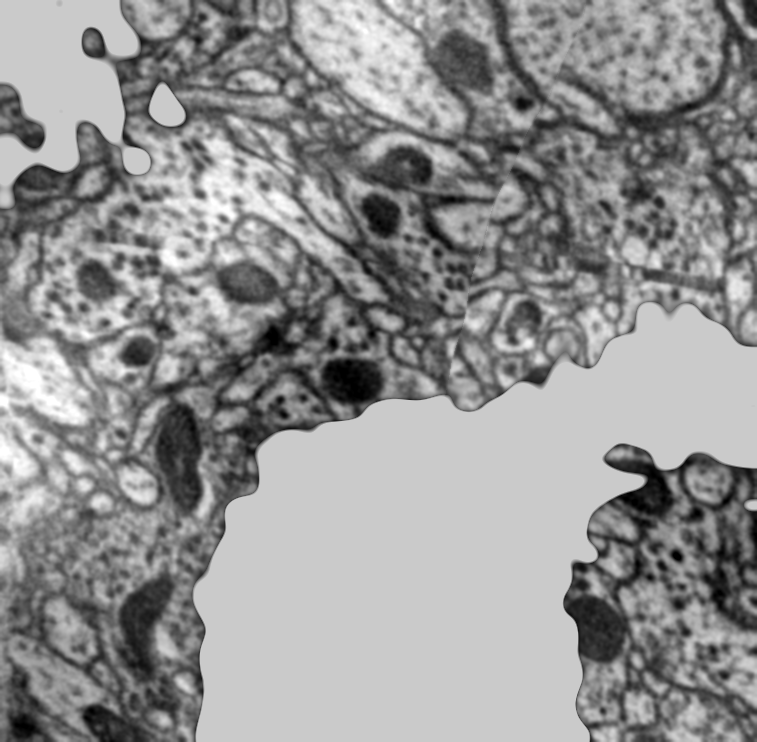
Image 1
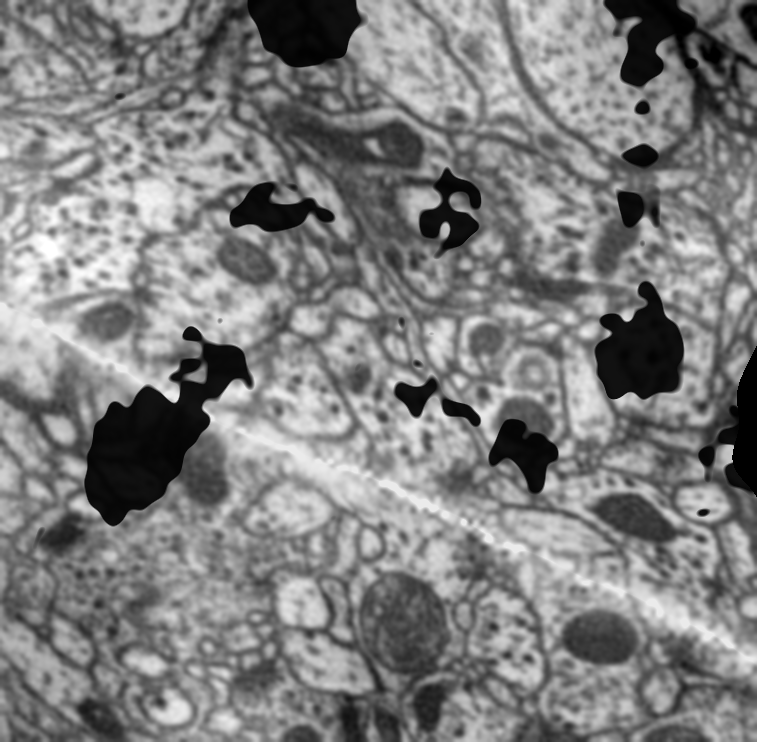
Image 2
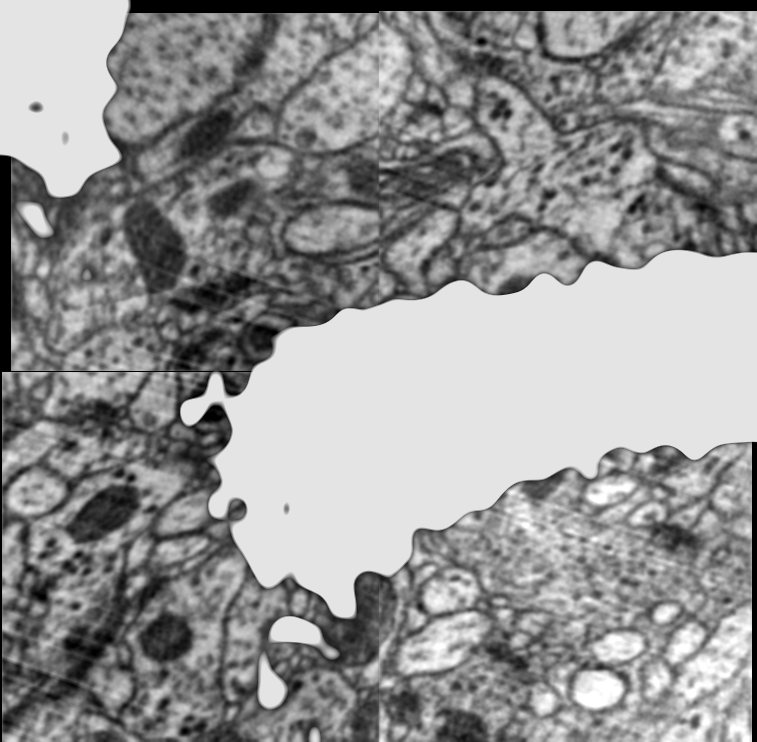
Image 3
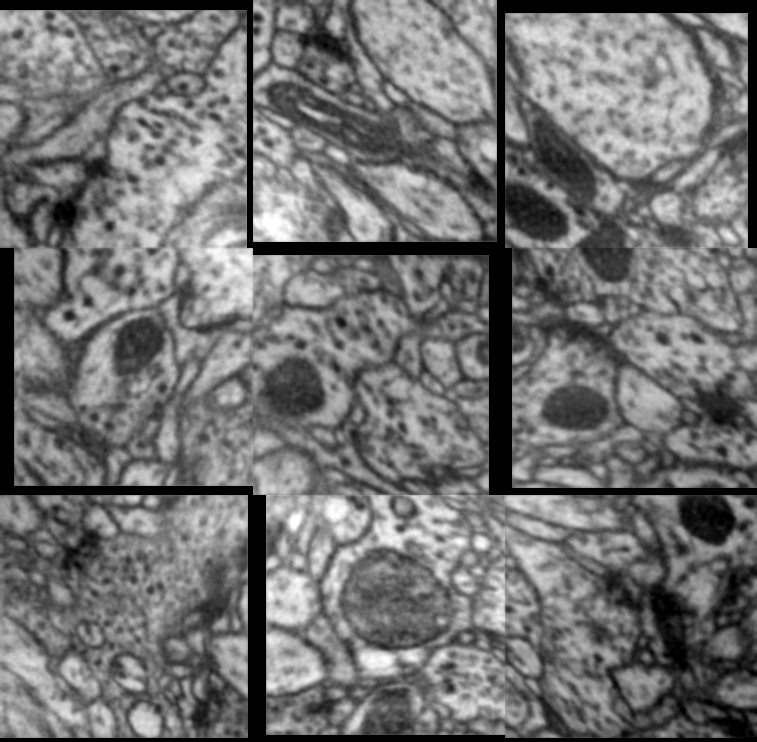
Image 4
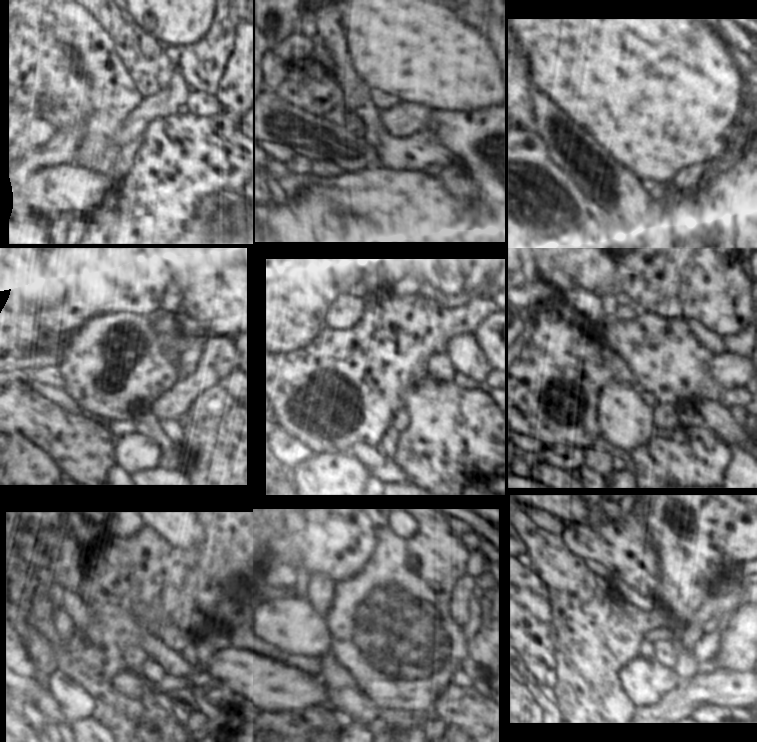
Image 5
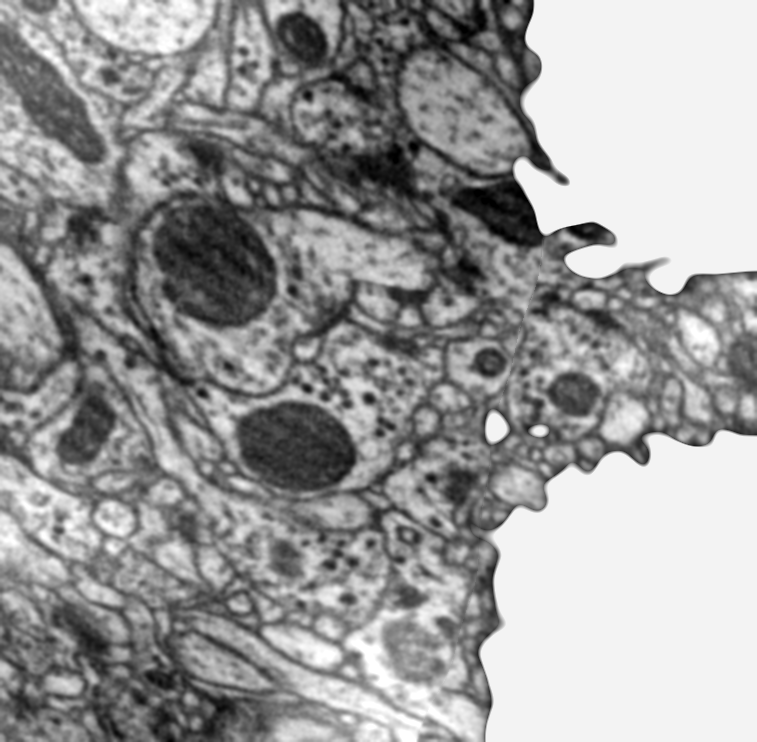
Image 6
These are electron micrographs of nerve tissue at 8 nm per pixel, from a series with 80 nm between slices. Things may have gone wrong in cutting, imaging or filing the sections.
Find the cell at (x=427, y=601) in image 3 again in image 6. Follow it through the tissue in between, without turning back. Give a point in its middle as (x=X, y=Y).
(x=298, y=642)

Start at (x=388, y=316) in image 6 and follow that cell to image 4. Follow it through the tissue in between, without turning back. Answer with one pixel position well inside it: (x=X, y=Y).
(x=370, y=224)

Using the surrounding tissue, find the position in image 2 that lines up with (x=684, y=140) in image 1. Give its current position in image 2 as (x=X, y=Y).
(x=663, y=177)

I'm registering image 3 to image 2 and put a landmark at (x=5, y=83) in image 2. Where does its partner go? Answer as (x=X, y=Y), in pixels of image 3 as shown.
(x=739, y=66)

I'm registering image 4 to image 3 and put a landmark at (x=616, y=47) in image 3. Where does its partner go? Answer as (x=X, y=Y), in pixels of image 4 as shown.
(x=128, y=18)

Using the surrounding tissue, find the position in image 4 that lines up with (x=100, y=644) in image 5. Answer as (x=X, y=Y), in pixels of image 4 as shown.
(x=103, y=636)

